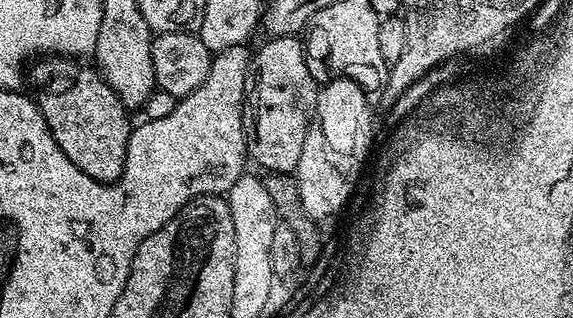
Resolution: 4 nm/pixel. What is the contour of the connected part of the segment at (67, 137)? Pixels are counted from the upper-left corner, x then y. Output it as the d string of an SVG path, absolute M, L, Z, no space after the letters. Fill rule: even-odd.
M64 60L60 67L48 78L48 83L40 90L38 105L58 148L66 152L70 164L82 168L86 176L99 182L117 182L122 176L126 164L126 148L134 129L134 122L128 119L129 107L122 104L122 100L110 88L110 84L100 75L99 69L91 65L79 66L79 61Z

